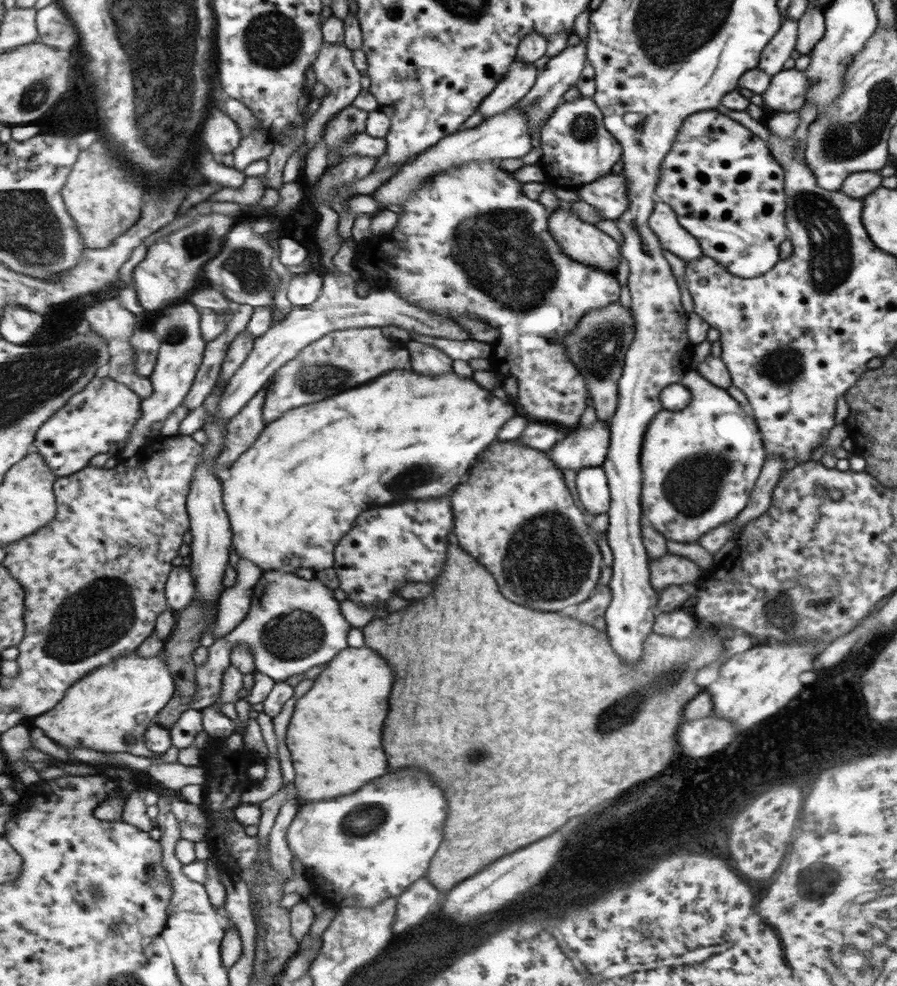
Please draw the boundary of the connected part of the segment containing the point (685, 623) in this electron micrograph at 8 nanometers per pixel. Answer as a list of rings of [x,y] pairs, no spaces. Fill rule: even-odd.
[[[677,608],[656,616],[656,622],[653,623],[653,633],[665,638],[685,640],[685,638],[689,638],[691,628],[695,624],[693,614],[682,608]]]

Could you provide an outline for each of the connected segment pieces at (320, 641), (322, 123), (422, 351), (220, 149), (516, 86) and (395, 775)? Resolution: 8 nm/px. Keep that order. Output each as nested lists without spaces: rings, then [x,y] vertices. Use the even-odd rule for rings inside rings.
[[[267,572],[260,579],[259,586],[252,597],[252,605],[245,620],[226,636],[217,638],[215,644],[209,650],[209,660],[204,668],[197,669],[196,680],[199,680],[199,688],[196,692],[196,700],[192,702],[192,708],[203,712],[204,708],[216,704],[216,700],[222,694],[222,679],[226,668],[232,664],[231,652],[239,644],[247,644],[256,657],[256,670],[274,678],[277,682],[287,680],[291,676],[303,674],[311,670],[313,666],[326,666],[336,658],[341,651],[349,648],[347,636],[351,630],[351,623],[345,618],[341,608],[341,601],[335,599],[335,592],[327,588],[321,580],[312,578],[305,580],[295,574],[279,574],[279,572]]]
[[[324,41],[324,46],[321,47],[320,54],[312,66],[316,72],[318,82],[324,84],[330,92],[323,98],[320,109],[308,120],[306,126],[306,144],[308,146],[317,146],[321,142],[323,128],[326,128],[328,122],[345,106],[349,106],[355,102],[355,98],[359,96],[359,92],[363,90],[361,86],[361,72],[355,68],[353,64],[353,54],[351,49],[346,45],[334,45]]]
[[[408,341],[404,346],[409,346],[409,352],[413,352],[413,368],[421,374],[443,374],[453,370],[453,360],[429,344]]]
[[[217,107],[209,108],[209,118],[204,120],[201,130],[203,142],[215,154],[231,154],[243,138],[240,126],[225,112]]]
[[[525,61],[513,63],[506,78],[481,103],[479,111],[483,118],[500,115],[518,105],[520,100],[525,99],[534,87],[539,73],[533,63],[526,63]]]
[[[407,768],[407,770],[399,770],[399,772],[389,772],[381,780],[373,780],[373,784],[367,784],[365,788],[361,788],[361,792],[355,792],[353,796],[341,796],[341,798],[337,797],[307,804],[302,803],[294,823],[289,827],[287,842],[289,842],[289,848],[291,848],[295,858],[303,864],[304,874],[308,881],[310,881],[311,877],[322,877],[325,880],[325,886],[323,883],[315,883],[315,890],[321,896],[330,900],[336,910],[343,906],[376,907],[377,904],[383,903],[385,899],[399,898],[413,883],[427,876],[431,860],[433,860],[435,852],[439,850],[439,846],[443,842],[443,826],[445,826],[445,820],[447,820],[447,806],[449,806],[449,802],[447,802],[443,790],[437,786],[437,782],[425,770],[421,770],[421,768]]]

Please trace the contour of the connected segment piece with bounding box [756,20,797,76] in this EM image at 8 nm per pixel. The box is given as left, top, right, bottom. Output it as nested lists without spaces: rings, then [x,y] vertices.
[[[784,20],[761,51],[757,68],[769,76],[780,71],[793,52],[797,36],[797,21]]]

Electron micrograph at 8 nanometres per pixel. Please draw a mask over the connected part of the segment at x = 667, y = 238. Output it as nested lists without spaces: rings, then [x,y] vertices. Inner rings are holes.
[[[655,199],[648,224],[659,238],[660,246],[684,262],[695,262],[703,256],[696,237],[680,225],[668,204]]]

